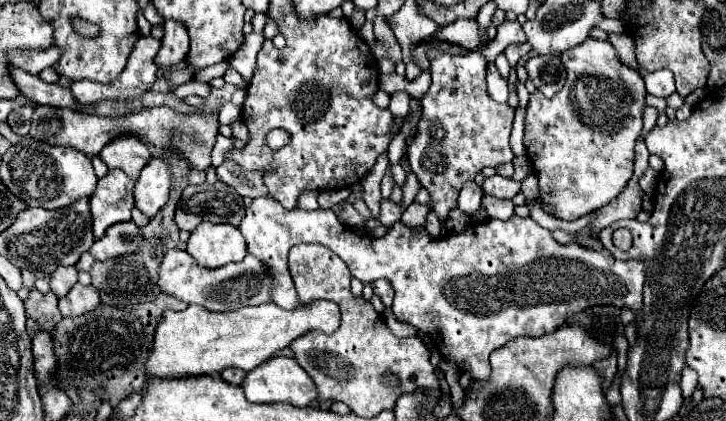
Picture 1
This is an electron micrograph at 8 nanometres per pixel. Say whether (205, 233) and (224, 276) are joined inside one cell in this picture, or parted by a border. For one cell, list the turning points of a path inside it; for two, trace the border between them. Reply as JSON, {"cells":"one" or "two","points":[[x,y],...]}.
{"cells":"two","points":[[187,250],[187,253],[193,257],[197,265],[209,269],[216,269],[224,267],[229,263],[242,261],[248,254]]}

